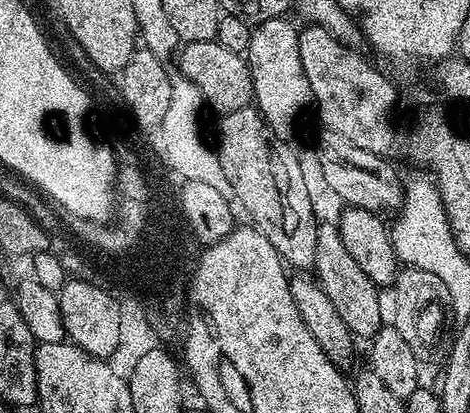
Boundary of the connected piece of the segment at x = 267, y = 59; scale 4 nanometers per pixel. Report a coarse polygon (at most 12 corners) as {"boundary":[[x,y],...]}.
{"boundary":[[254,24],[245,52],[276,140],[293,138],[313,103],[299,31]]}

